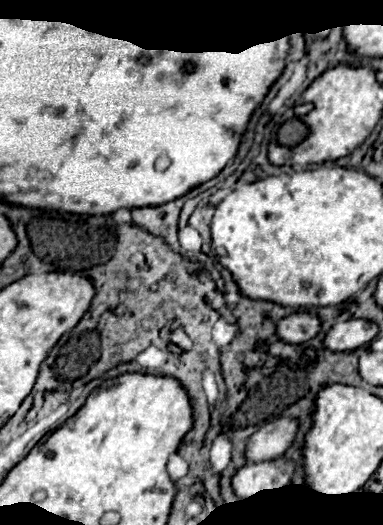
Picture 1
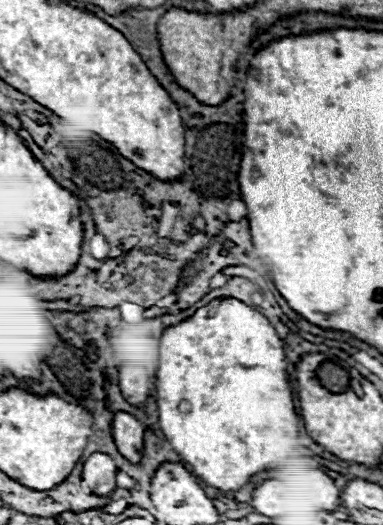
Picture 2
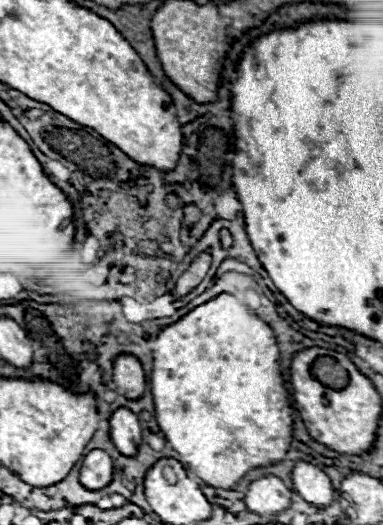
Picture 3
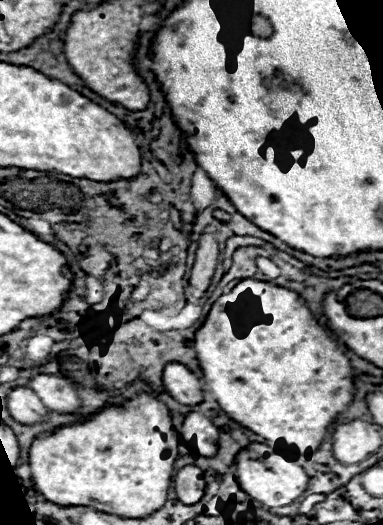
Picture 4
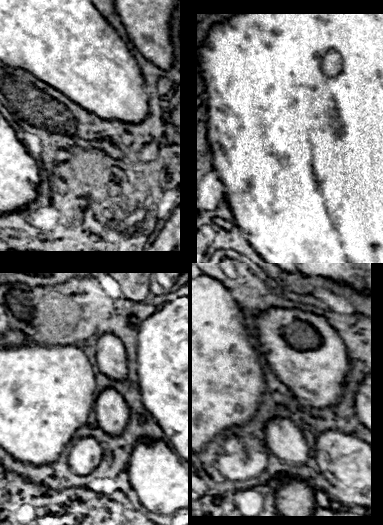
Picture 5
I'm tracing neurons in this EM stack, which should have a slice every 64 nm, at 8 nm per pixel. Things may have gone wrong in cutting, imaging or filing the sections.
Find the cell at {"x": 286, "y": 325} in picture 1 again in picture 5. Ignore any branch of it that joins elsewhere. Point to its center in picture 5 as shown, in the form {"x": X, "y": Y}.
{"x": 113, "y": 360}

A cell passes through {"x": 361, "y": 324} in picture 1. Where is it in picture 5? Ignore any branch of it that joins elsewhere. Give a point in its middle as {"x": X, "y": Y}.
{"x": 114, "y": 414}

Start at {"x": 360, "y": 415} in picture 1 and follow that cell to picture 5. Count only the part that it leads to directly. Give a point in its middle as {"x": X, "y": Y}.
{"x": 30, "y": 401}

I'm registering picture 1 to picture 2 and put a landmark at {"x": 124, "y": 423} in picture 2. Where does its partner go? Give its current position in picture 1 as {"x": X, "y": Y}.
{"x": 329, "y": 343}

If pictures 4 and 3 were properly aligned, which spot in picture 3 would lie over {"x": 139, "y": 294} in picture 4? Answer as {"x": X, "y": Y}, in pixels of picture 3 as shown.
{"x": 120, "y": 272}

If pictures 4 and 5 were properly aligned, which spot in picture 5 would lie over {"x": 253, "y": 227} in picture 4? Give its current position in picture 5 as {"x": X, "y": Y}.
{"x": 248, "y": 247}

